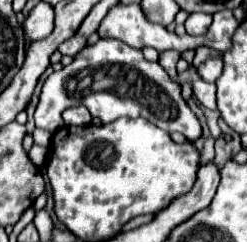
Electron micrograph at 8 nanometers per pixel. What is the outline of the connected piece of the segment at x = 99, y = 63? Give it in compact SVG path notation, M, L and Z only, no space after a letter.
M99 38L95 44L87 44L73 56L69 66L55 70L45 80L41 100L35 110L35 126L53 134L61 128L61 112L79 104L87 106L91 116L101 122L113 122L119 116L141 116L169 134L181 132L189 142L201 136L197 116L181 98L181 86L169 78L159 62L145 60L141 50L131 50L131 46L125 46L125 42L115 38Z

